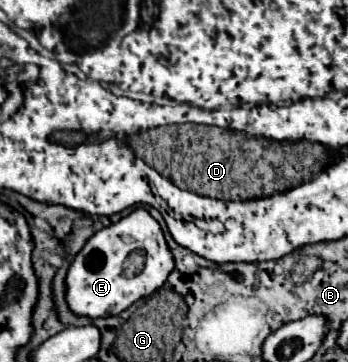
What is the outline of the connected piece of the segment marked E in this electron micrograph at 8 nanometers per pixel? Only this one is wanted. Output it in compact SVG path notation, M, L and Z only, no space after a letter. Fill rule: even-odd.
M137 208L119 222L95 232L85 242L85 246L75 254L65 278L67 284L65 300L77 316L87 316L87 318L115 316L121 314L139 298L145 298L153 294L157 288L161 288L173 268L175 268L173 256L167 248L161 226L157 224L155 218L151 218L151 214L145 208ZM133 250L145 250L147 264L143 272L137 274L135 278L123 278L121 264Z

